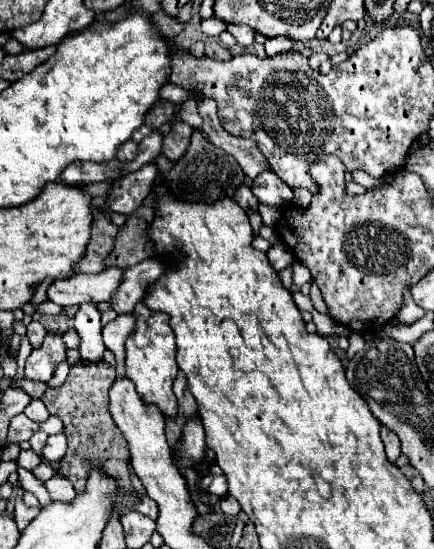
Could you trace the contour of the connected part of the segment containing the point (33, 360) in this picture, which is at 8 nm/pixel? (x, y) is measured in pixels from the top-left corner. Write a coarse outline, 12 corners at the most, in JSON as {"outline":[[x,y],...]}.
{"outline":[[47,333],[31,349],[23,379],[49,381],[65,361],[61,335]]}

